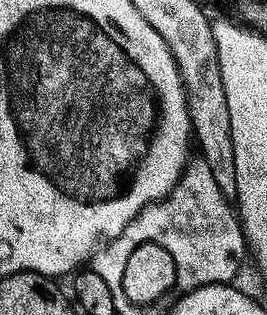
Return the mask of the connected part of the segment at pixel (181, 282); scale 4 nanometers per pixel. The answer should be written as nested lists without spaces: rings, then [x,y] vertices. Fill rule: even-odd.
[[[204,159],[193,160],[163,201],[146,205],[120,232],[119,237],[103,246],[94,261],[95,271],[105,275],[113,271],[114,276],[120,277],[130,253],[143,245],[156,245],[169,253],[177,271],[175,288],[181,294],[190,293],[204,285],[226,285],[234,281],[235,273],[242,269],[246,261],[244,226],[233,202],[228,201],[222,193]]]

